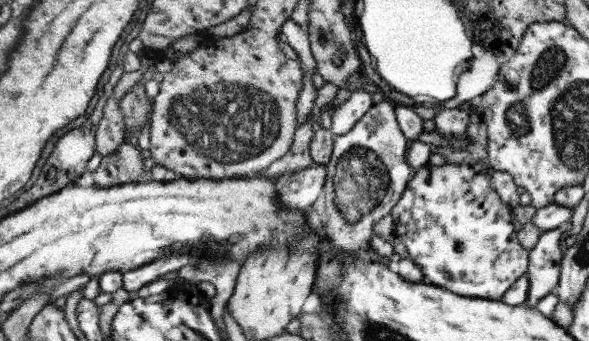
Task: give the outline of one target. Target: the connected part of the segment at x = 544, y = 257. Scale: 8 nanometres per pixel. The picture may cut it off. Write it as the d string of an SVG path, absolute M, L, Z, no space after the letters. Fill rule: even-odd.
M548 230L538 246L531 250L531 268L528 276L532 286L527 303L530 308L536 308L560 285L561 261L564 259L562 253L565 250L560 237L560 230Z

